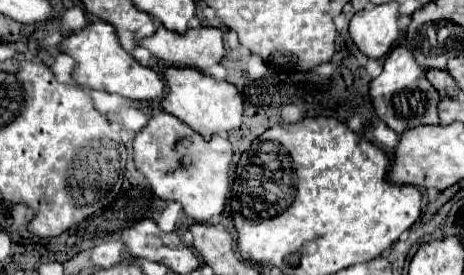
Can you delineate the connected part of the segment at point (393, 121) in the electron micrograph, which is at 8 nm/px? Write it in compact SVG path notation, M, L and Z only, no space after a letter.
M396 46L390 56L384 60L384 70L378 78L370 82L370 96L376 108L376 114L386 122L394 132L402 134L406 128L416 128L422 124L438 124L438 90L426 80L426 68L422 68L412 52L404 46Z

